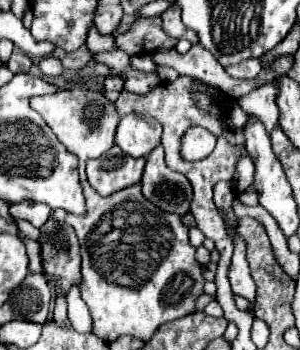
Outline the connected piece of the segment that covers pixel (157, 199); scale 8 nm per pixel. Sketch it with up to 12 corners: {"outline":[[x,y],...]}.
{"outline":[[162,147],[148,155],[142,193],[158,209],[190,211],[190,181],[164,163]]}

